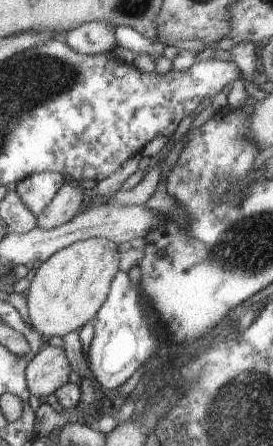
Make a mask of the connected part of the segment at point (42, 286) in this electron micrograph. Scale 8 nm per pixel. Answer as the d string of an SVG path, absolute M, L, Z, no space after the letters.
M110 238L80 240L36 265L36 276L27 289L28 318L33 330L45 340L81 330L93 320L110 293L114 276L120 272L120 243Z

